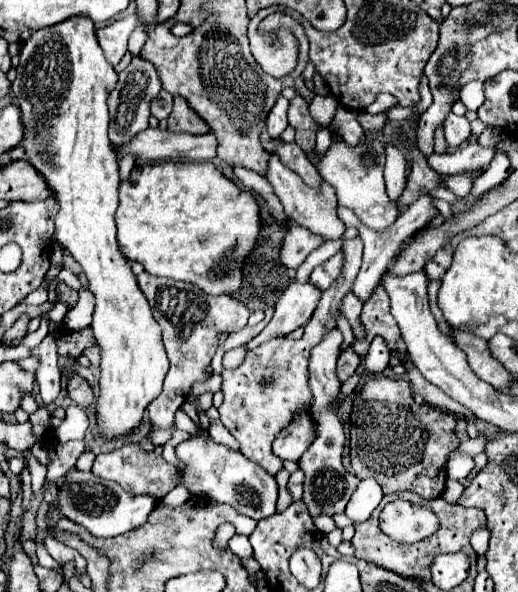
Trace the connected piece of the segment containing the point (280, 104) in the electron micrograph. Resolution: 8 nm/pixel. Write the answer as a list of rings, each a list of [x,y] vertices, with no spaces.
[[[279,96],[275,106],[271,108],[267,116],[267,132],[271,134],[271,138],[279,138],[281,132],[287,128],[287,106],[289,100],[285,96]]]

